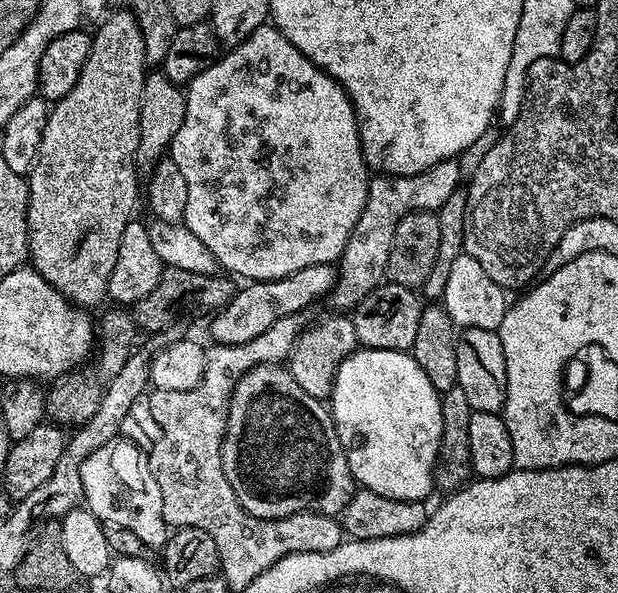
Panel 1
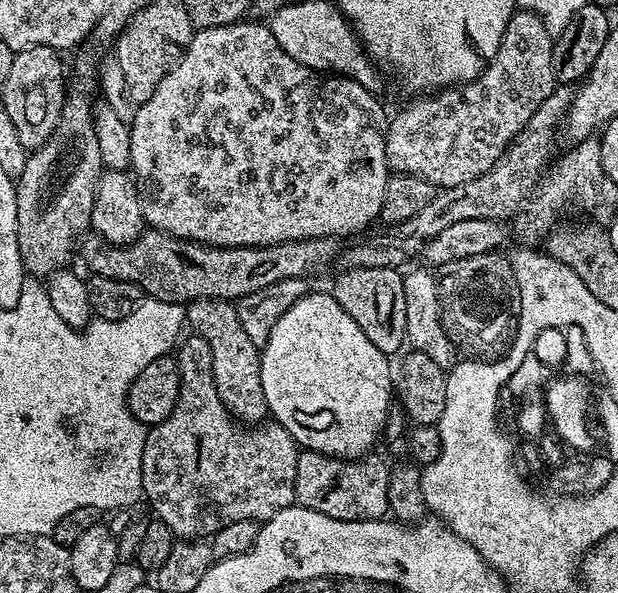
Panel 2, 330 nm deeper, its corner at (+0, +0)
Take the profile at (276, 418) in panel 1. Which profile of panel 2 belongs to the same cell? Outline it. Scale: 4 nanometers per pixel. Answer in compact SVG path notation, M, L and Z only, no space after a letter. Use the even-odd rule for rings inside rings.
M194 300L187 305L186 320L195 335L206 338L212 351L212 373L218 398L224 408L237 421L255 426L269 415L268 403L262 394L260 377L261 349L242 330L238 322L236 305L230 300Z

